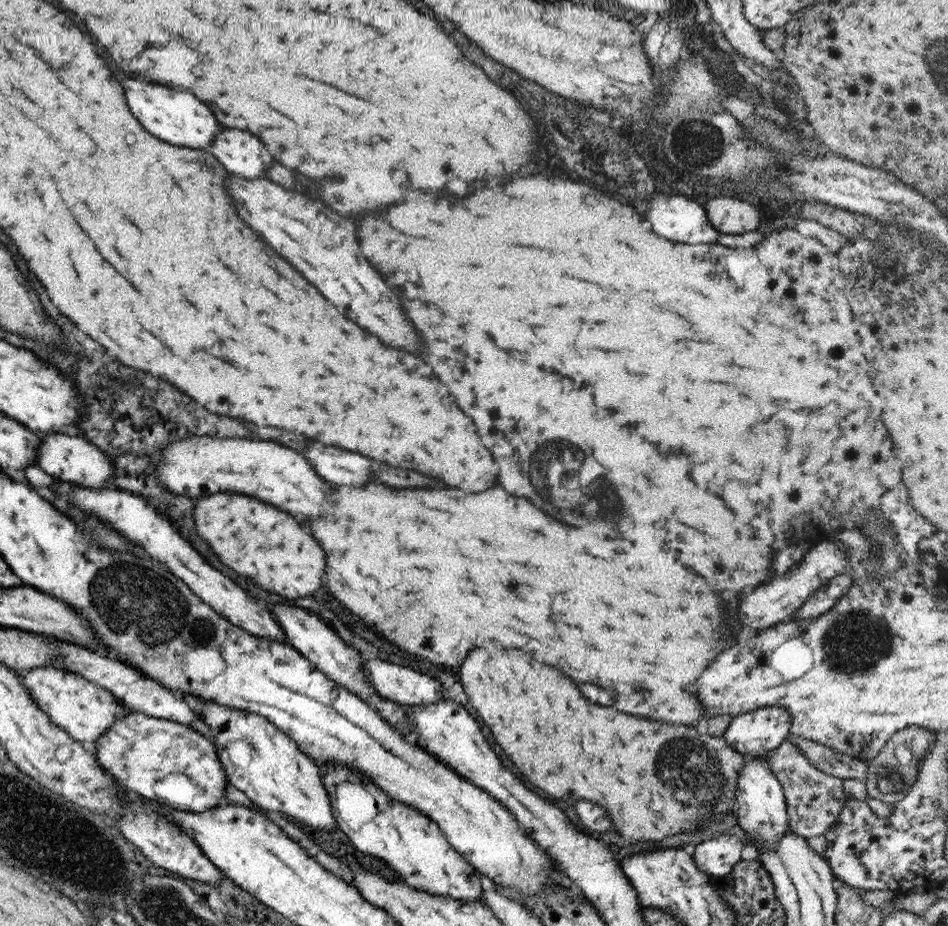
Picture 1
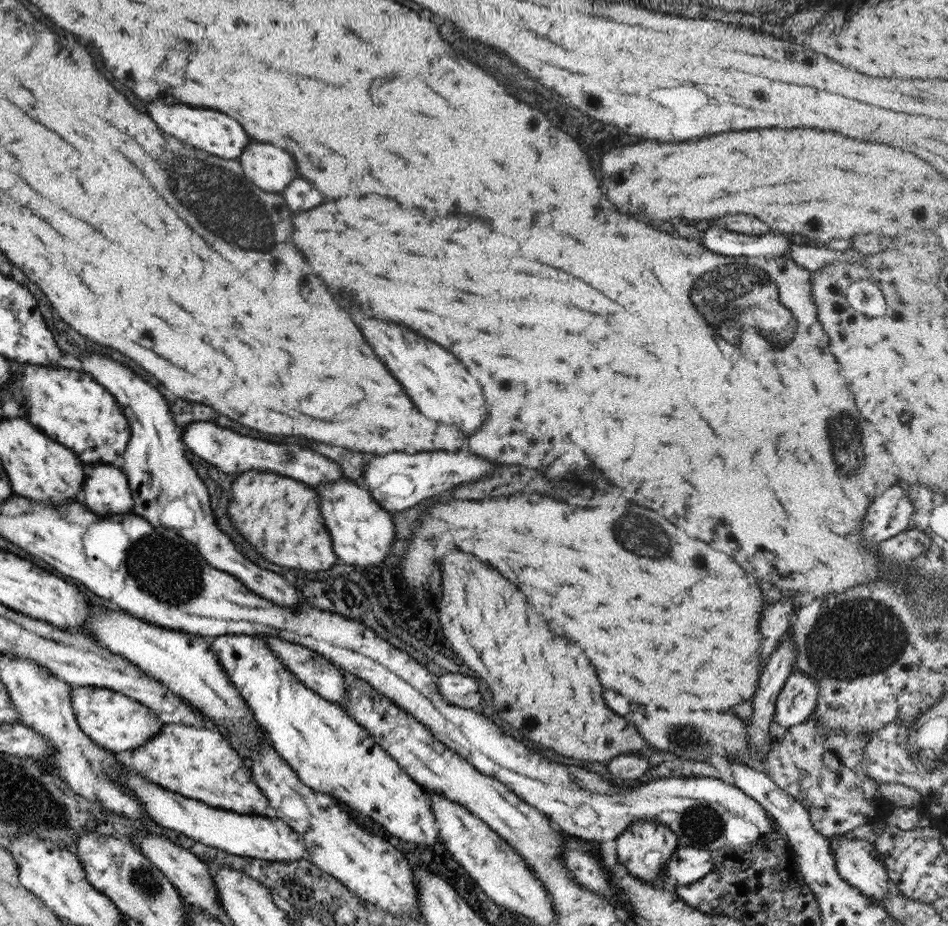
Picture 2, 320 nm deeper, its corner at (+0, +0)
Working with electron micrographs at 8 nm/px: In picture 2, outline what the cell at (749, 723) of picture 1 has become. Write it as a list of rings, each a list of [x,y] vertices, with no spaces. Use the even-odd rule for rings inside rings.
[[[792,671],[774,703],[774,720],[785,728],[805,722],[817,701],[817,684],[809,675]]]

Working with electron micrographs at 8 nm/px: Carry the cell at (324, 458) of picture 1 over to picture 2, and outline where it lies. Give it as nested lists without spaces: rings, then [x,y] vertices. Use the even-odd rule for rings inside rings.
[[[465,448],[451,452],[385,454],[385,456],[373,458],[371,464],[365,466],[363,478],[359,478],[356,483],[365,488],[369,496],[378,502],[383,510],[393,512],[397,508],[401,512],[403,508],[419,504],[423,498],[435,496],[457,484],[482,480],[492,470],[494,470],[494,464],[491,461],[470,453]]]

